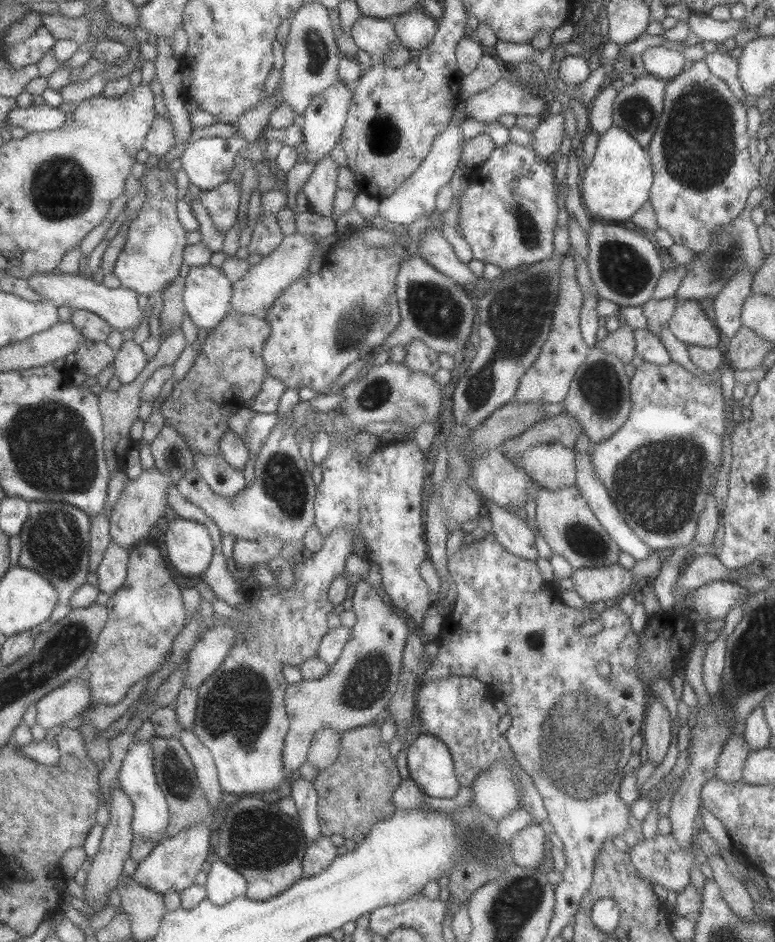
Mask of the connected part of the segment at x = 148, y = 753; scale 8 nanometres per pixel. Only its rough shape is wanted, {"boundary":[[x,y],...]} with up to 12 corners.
{"boundary":[[150,739],[119,776],[135,802],[136,836],[165,840],[172,818]]}

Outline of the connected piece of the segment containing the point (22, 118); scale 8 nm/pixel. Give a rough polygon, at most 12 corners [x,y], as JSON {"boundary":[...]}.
{"boundary":[[31,105],[8,114],[29,133],[56,131],[69,114],[60,107]]}

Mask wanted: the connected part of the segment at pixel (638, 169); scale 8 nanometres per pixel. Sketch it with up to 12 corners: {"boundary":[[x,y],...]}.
{"boundary":[[626,130],[600,135],[582,206],[628,220],[649,200],[650,155]]}

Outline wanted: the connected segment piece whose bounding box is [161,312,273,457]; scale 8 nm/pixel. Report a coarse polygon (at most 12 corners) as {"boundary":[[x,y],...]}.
{"boundary":[[230,314],[161,404],[196,456],[271,375],[268,319]]}

